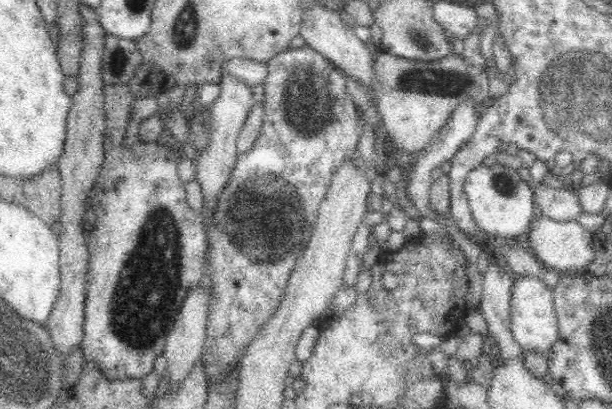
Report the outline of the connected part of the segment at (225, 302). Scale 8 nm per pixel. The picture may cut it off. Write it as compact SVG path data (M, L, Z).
M305 43L301 48L288 47L277 55L273 55L267 65L267 76L263 85L264 97L261 100L263 106L263 121L257 139L252 148L247 153L241 153L236 159L235 167L229 176L227 185L223 188L219 201L217 202L217 211L215 212L215 223L210 237L210 271L214 275L215 284L214 302L210 305L210 314L208 315L208 325L206 326L206 343L203 354L204 364L211 362L211 369L206 369L207 378L211 378L218 370L227 368L236 361L240 354L244 354L249 343L255 339L255 336L264 328L264 325L274 316L274 313L282 305L285 300L287 289L289 289L290 277L294 271L296 261L303 249L306 248L307 241L311 237L313 226L317 221L319 205L325 193L327 193L327 181L331 171L335 169L336 163L343 157L349 157L353 151L357 150L359 139L363 133L363 119L359 115L357 105L353 102L353 98L347 90L347 79L344 71L339 69L327 57L323 57L322 53L313 49L309 44Z

